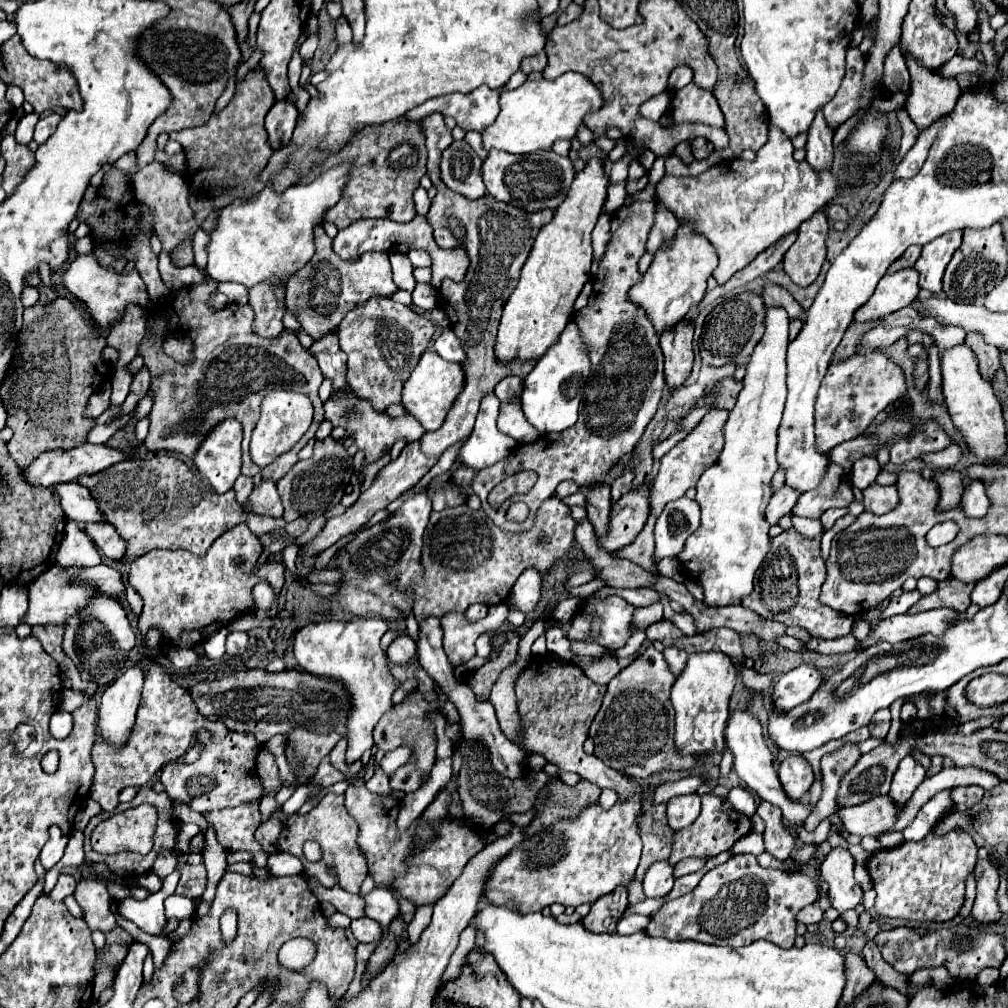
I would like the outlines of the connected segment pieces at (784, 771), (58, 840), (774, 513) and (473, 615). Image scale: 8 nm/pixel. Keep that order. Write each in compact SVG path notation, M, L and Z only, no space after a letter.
M794 754L794 756L788 756L786 760L782 760L782 764L778 768L778 776L780 776L780 782L786 790L786 794L792 800L800 800L814 782L810 762L800 754Z
M52 826L49 828L50 840L44 844L42 848L42 854L40 854L40 862L46 870L50 870L64 854L64 848L66 848L66 842L68 842L68 836L60 834L60 828L58 826Z
M782 486L780 490L774 492L772 496L772 502L768 504L768 510L766 510L766 518L770 524L778 524L778 520L784 516L784 514L790 514L792 508L796 506L800 498L800 492L790 488L790 486Z
M472 604L472 606L470 606L466 612L464 612L464 616L466 616L466 620L470 620L470 622L476 622L476 620L484 618L484 616L486 616L486 612L488 612L488 606Z

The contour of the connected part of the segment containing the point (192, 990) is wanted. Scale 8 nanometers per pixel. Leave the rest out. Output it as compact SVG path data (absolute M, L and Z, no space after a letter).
M196 970L186 972L186 976L184 976L184 984L180 984L180 986L174 990L178 1002L192 1002L192 1000L196 1000L196 994L198 994L196 978L198 978L198 972L196 972Z

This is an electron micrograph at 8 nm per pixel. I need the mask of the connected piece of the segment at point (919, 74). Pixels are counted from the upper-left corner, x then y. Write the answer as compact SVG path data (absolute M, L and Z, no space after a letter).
M904 54L904 60L912 76L912 94L908 96L906 110L914 124L924 130L924 126L930 126L954 108L960 98L960 88L954 78L932 74L918 58Z

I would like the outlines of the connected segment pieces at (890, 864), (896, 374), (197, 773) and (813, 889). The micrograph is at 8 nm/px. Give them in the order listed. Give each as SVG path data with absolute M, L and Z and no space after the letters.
M930 830L918 842L904 842L896 848L884 848L870 854L866 870L876 890L874 910L880 918L898 918L912 922L950 922L964 906L964 888L968 874L974 872L978 846L964 830L950 830L938 838Z
M880 350L854 354L838 364L828 366L816 398L816 446L820 452L860 436L886 406L906 396L904 370Z
M230 732L222 742L212 742L208 734L200 734L196 744L204 746L204 752L194 764L170 762L160 772L160 782L166 794L182 804L188 804L196 812L208 812L226 806L238 806L250 800L260 800L270 790L278 790L280 776L270 750L256 742L252 734Z
M740 854L708 870L690 894L666 902L650 916L646 932L668 940L694 940L730 948L740 948L760 938L780 948L792 948L796 938L796 912L816 900L818 886L804 872L762 868L756 856Z

